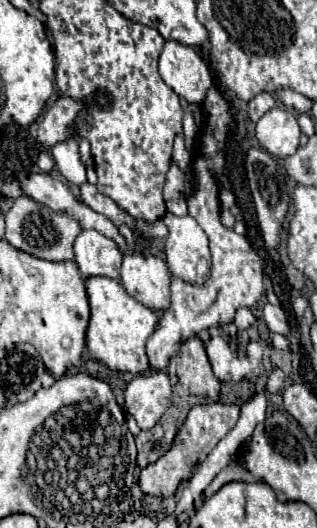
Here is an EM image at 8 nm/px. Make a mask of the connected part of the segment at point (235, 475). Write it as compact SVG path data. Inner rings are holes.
M230 462L214 480L212 480L212 484L204 490L204 496L206 498L210 498L212 494L216 494L224 484L228 484L228 482L262 482L262 480L258 480L258 478L254 478L248 470L244 470L240 464L234 464L234 462Z

